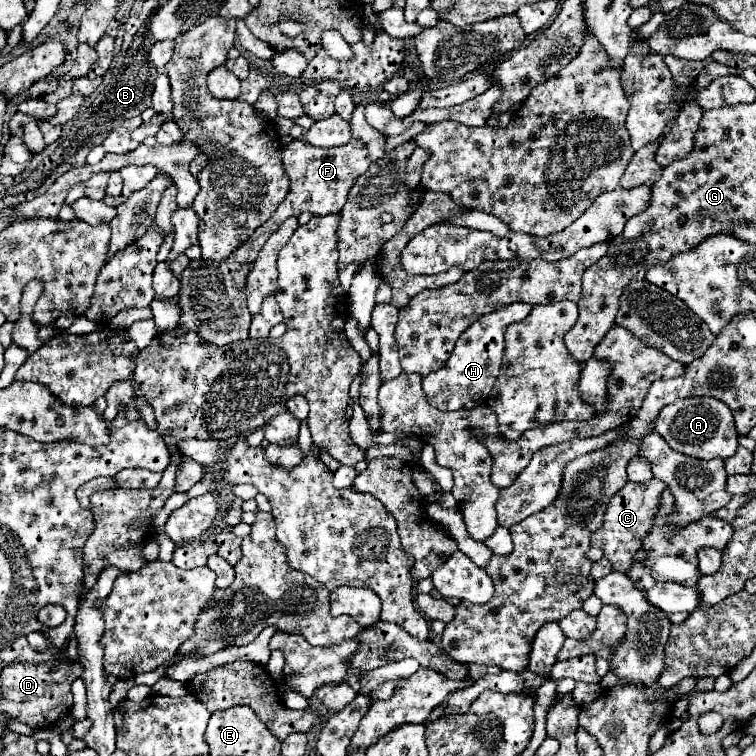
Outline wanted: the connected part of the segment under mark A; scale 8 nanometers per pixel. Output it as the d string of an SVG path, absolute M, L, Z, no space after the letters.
M685 398L677 400L671 406L665 406L661 414L657 416L655 422L655 432L665 438L665 442L687 456L701 458L701 460L713 460L713 458L723 458L727 460L729 456L735 454L739 442L737 442L737 430L735 430L735 420L727 404L721 400L713 398Z

